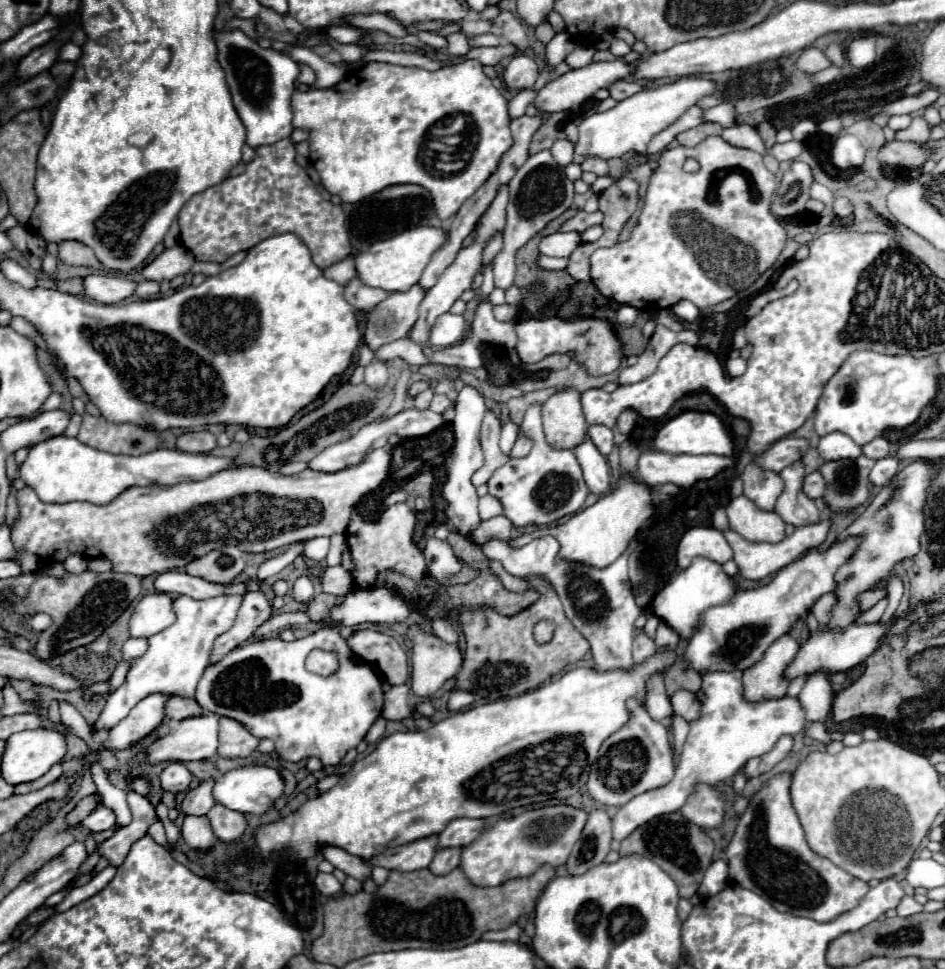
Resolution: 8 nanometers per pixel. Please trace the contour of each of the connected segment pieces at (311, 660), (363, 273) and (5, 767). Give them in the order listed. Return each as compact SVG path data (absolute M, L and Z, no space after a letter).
M314 649L314 651L310 651L310 655L306 657L306 669L308 669L310 673L328 677L328 675L336 673L336 669L338 669L338 653L336 653L336 651Z
M414 227L404 233L398 233L390 239L374 243L368 251L360 253L356 257L356 271L358 277L370 285L370 287L380 287L384 291L408 291L412 289L424 267L428 265L430 257L448 241L448 233L440 227Z
M34 729L34 731L20 731L6 739L4 755L2 755L2 779L10 785L28 783L42 777L52 765L60 763L66 753L66 741L62 733L52 729Z

